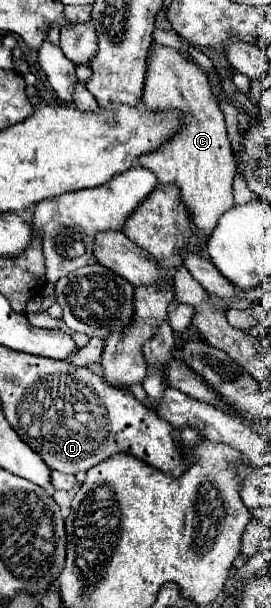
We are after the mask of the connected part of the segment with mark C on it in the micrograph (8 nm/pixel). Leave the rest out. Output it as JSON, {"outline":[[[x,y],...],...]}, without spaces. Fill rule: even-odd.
{"outline":[[[158,44],[152,50],[146,72],[144,104],[146,108],[176,108],[186,114],[180,136],[174,136],[166,148],[142,156],[138,164],[154,172],[158,184],[174,184],[180,190],[182,204],[190,212],[192,226],[196,228],[198,246],[204,250],[208,236],[218,224],[218,218],[234,206],[232,182],[236,176],[236,164],[230,140],[226,136],[224,114],[218,108],[218,100],[212,94],[206,74],[174,48]]]}

